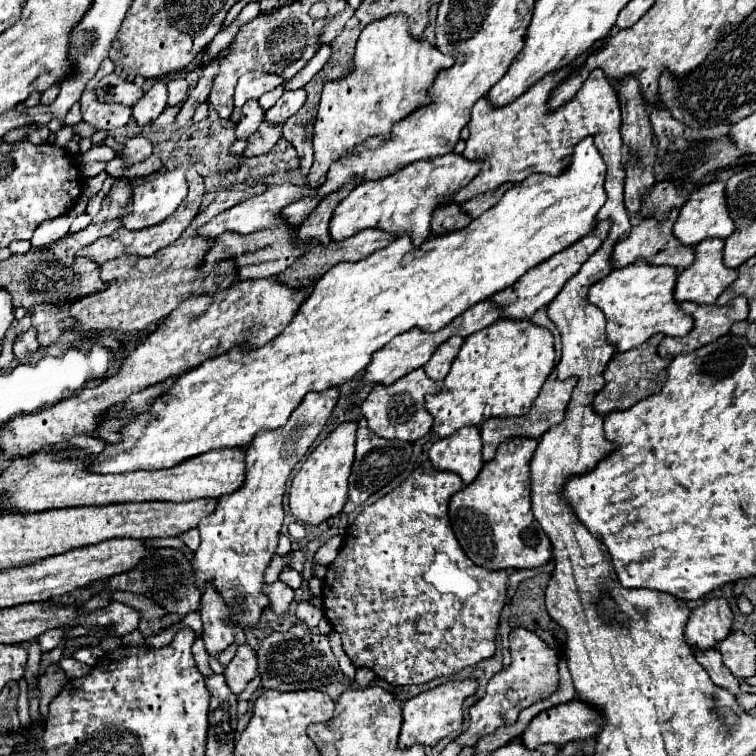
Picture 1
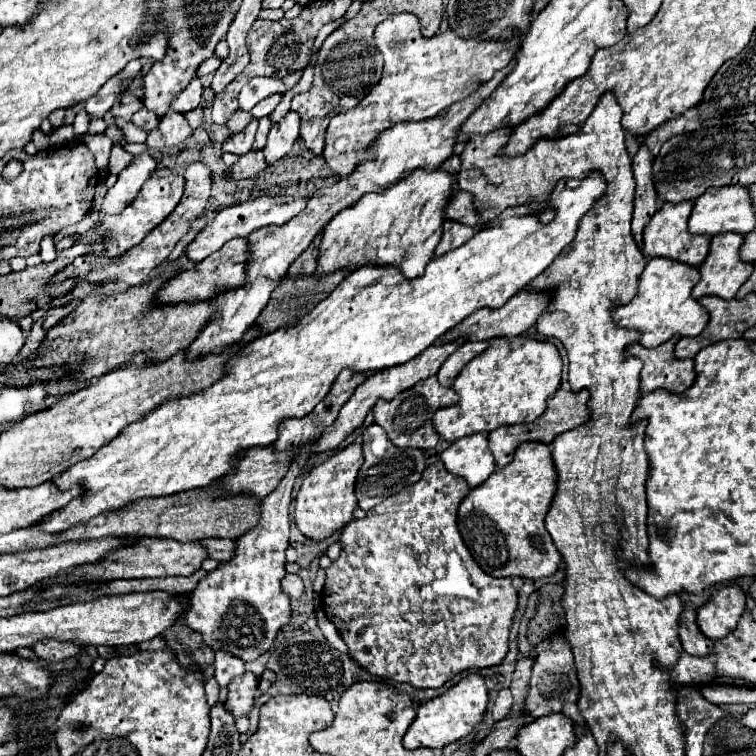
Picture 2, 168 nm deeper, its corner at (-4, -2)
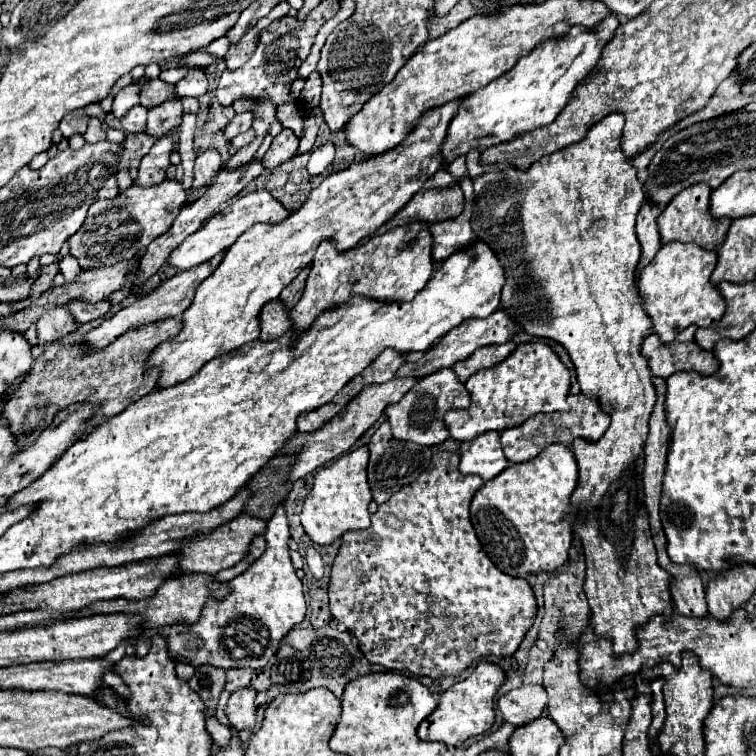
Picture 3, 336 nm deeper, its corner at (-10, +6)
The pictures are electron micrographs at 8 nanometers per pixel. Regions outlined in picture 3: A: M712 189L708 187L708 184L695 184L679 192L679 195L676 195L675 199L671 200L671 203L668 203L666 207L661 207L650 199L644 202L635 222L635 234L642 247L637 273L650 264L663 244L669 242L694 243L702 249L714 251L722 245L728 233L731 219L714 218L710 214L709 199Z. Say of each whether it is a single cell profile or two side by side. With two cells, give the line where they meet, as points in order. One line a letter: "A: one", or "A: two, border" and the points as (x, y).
A: two, border (663, 207), (656, 218), (659, 239), (662, 244)

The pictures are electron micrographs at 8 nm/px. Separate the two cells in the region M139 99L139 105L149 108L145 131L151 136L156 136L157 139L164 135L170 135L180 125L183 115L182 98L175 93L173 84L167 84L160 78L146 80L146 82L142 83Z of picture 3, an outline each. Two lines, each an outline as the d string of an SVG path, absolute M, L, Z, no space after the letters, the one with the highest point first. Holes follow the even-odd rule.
M160 78L146 80L142 83L139 92L139 105L146 108L156 107L156 105L164 103L164 100L168 99L168 96L173 93L175 93L173 84L167 84Z
M173 93L164 100L164 103L148 109L145 131L151 136L156 136L156 139L170 135L180 125L182 115L182 98Z

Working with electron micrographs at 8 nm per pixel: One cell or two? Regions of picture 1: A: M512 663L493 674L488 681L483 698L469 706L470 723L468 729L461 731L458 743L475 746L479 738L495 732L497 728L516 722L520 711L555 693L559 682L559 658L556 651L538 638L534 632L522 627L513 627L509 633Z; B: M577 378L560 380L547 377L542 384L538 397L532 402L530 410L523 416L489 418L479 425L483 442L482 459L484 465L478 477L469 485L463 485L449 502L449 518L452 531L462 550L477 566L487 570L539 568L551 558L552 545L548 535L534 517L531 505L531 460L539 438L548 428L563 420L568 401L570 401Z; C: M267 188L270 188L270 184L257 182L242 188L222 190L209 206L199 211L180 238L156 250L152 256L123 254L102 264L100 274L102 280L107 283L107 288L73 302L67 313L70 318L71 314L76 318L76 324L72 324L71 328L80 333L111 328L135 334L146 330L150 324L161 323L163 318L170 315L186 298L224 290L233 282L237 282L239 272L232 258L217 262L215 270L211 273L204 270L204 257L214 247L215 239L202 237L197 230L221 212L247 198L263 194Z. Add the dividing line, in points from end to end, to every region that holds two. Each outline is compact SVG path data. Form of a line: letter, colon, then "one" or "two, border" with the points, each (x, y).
A: one
B: two, border (537, 440), (534, 437), (527, 436), (507, 437), (496, 448), (493, 456), (484, 463)
C: one

